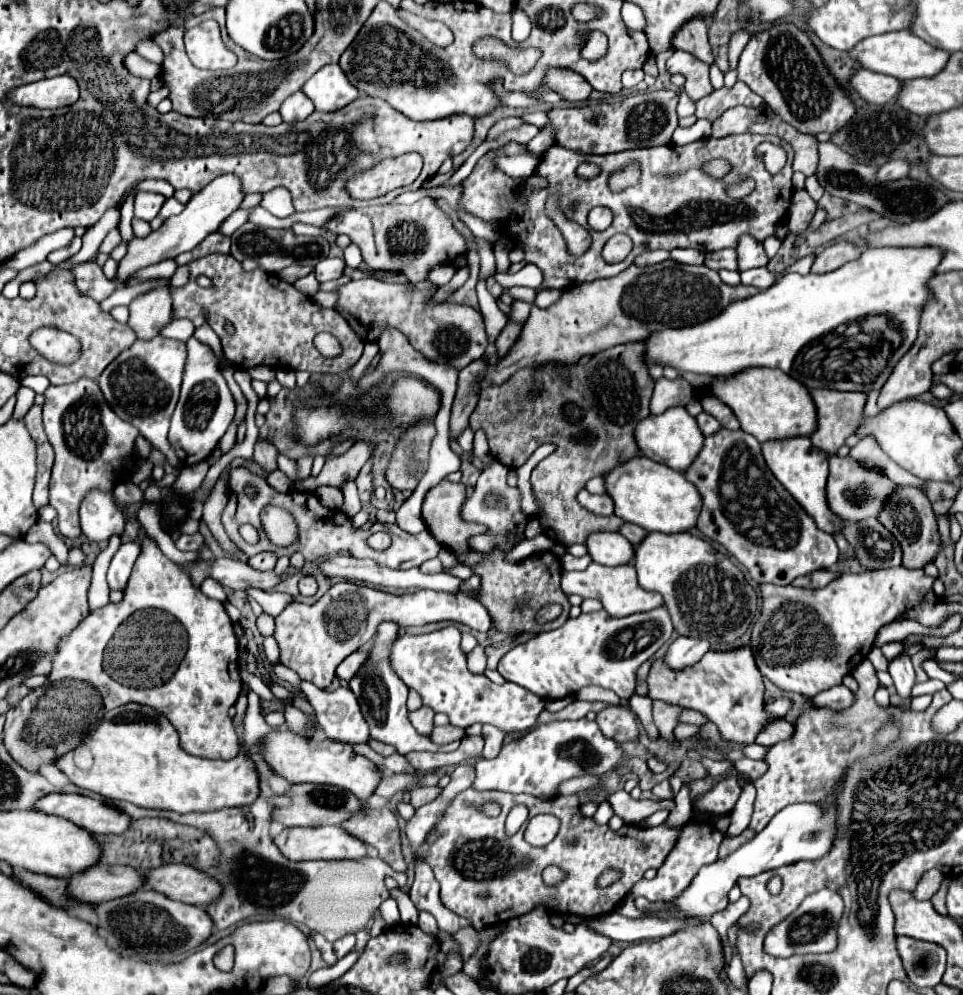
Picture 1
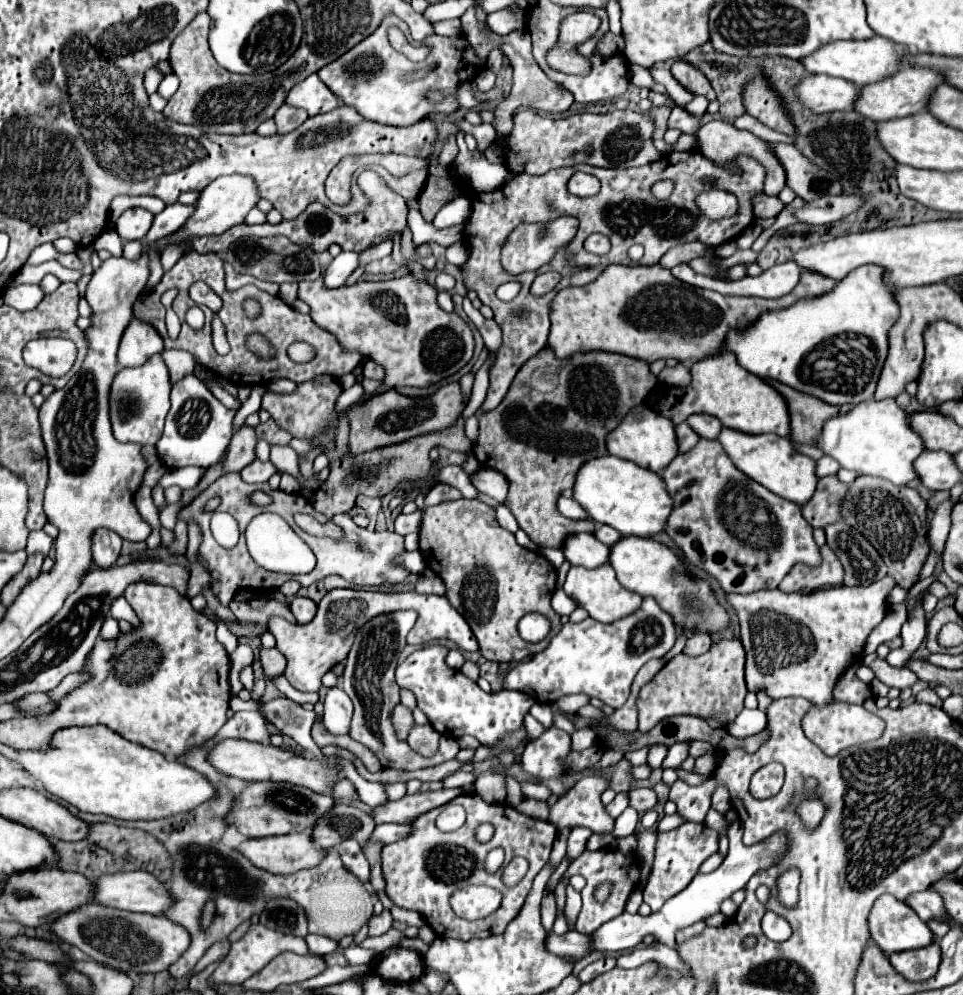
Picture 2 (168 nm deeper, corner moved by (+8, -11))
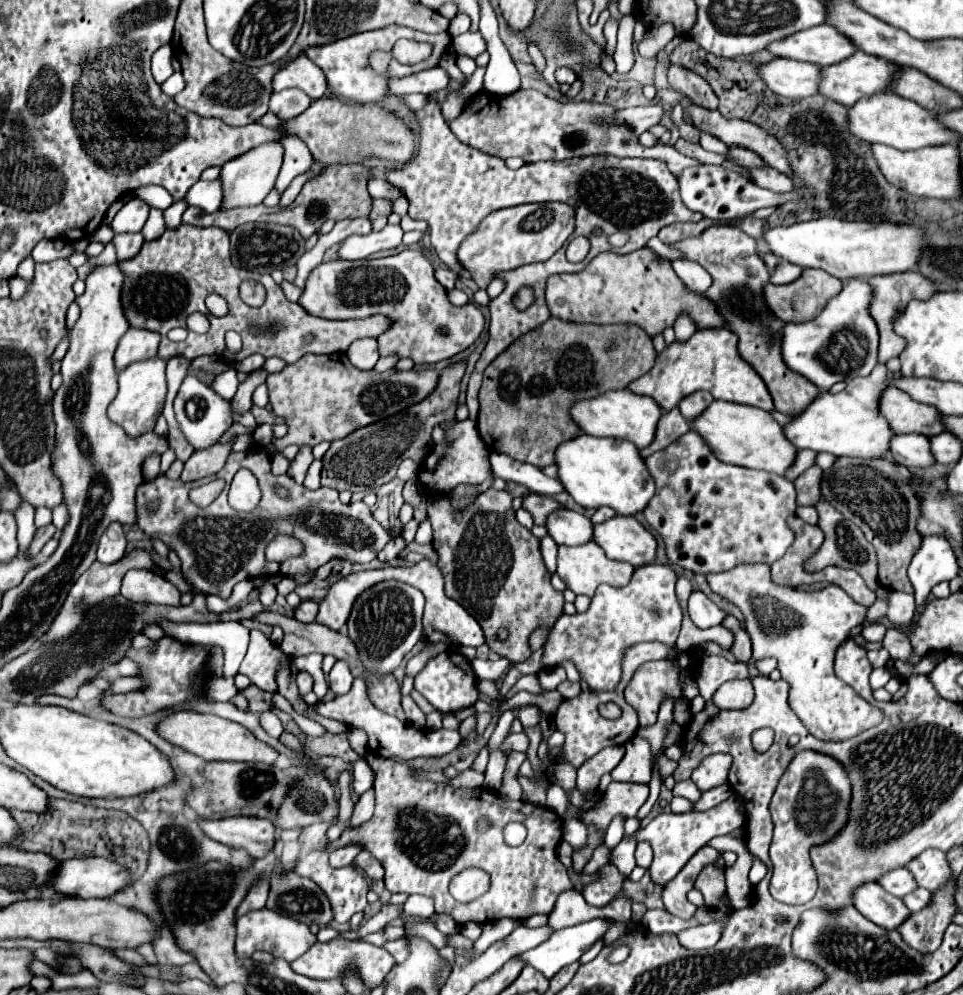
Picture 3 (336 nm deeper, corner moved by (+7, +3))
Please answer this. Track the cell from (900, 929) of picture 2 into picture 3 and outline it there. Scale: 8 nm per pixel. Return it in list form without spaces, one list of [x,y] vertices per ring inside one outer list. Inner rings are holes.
[[[877,882],[863,884],[855,888],[853,906],[871,922],[881,928],[895,930],[903,924],[903,920],[911,914],[901,898],[885,892]]]

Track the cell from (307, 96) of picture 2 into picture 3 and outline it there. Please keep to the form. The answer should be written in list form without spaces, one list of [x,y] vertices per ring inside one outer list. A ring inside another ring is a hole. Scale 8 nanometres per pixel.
[[[301,54],[273,76],[273,92],[281,92],[285,88],[299,88],[309,98],[319,100],[327,90],[327,80],[321,68]]]

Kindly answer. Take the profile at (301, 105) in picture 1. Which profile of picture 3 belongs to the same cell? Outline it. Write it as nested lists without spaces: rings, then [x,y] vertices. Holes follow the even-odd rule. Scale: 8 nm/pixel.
[[[283,90],[271,96],[269,110],[275,112],[281,120],[291,120],[303,114],[309,108],[309,104],[311,104],[311,98],[301,90]]]

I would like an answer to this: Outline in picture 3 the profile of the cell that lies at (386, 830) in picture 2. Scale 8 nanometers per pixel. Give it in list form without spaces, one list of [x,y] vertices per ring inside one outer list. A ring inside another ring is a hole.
[[[345,846],[345,848],[339,848],[339,850],[333,850],[329,854],[329,866],[331,868],[343,868],[343,866],[349,866],[353,864],[353,858],[361,852],[359,846]]]

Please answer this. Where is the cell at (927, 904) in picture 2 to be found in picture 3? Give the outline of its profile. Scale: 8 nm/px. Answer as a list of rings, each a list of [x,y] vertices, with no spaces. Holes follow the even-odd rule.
[[[895,868],[895,872],[883,874],[877,882],[879,882],[889,894],[893,894],[893,896],[897,896],[897,898],[907,896],[907,894],[911,894],[911,892],[917,888],[911,872],[907,872],[905,868]]]

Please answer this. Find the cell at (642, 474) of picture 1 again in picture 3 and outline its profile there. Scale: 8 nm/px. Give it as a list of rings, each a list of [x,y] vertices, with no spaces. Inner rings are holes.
[[[579,434],[555,450],[557,478],[573,496],[573,500],[583,508],[615,508],[617,514],[631,516],[641,512],[651,496],[655,494],[655,484],[645,468],[643,458],[635,444],[617,438],[597,438]]]

